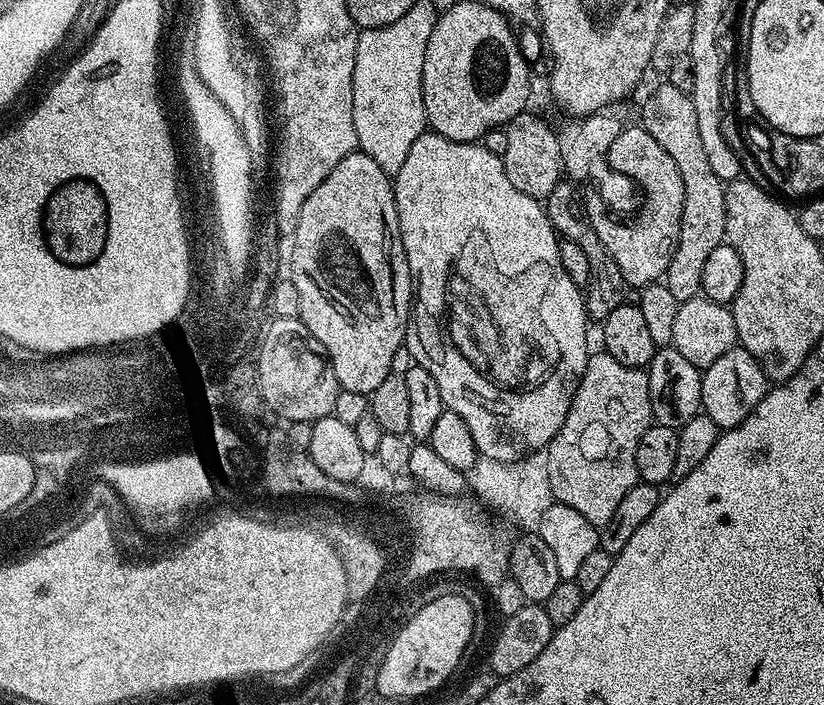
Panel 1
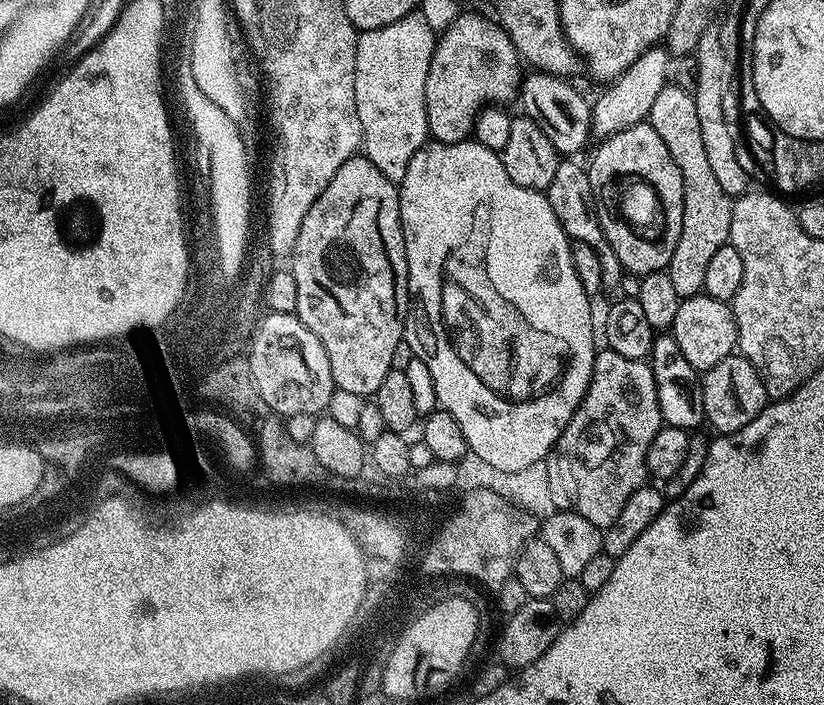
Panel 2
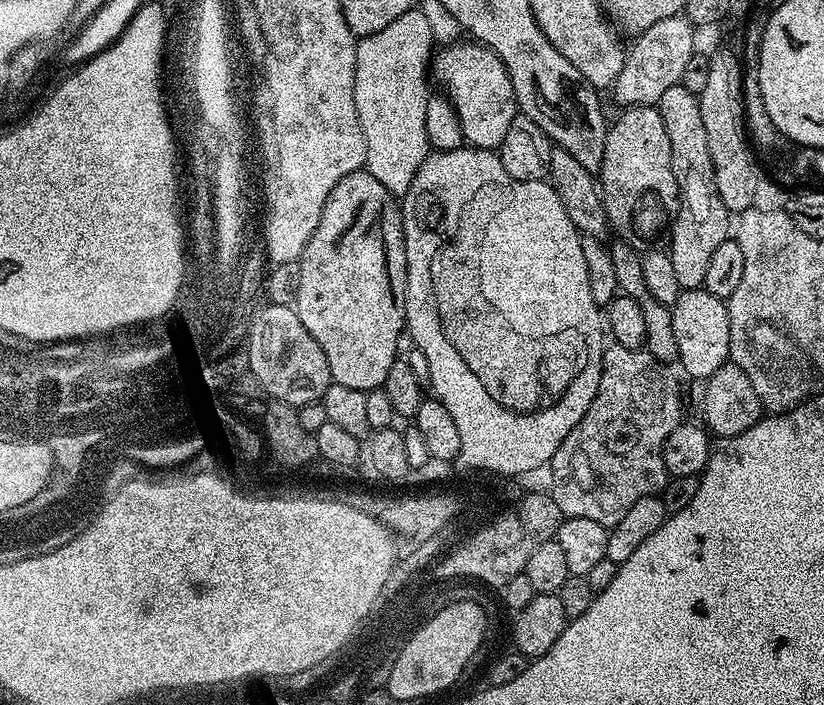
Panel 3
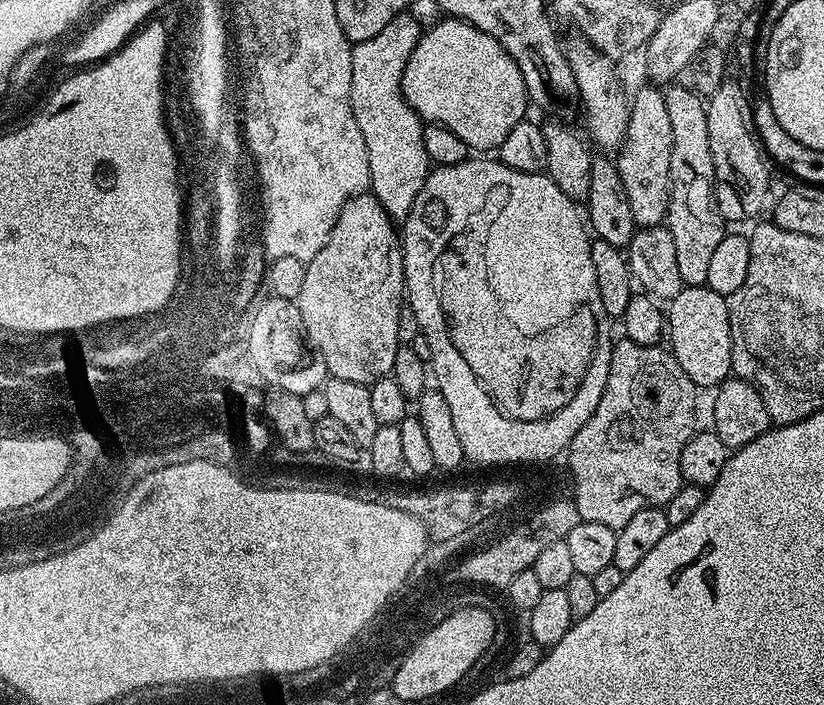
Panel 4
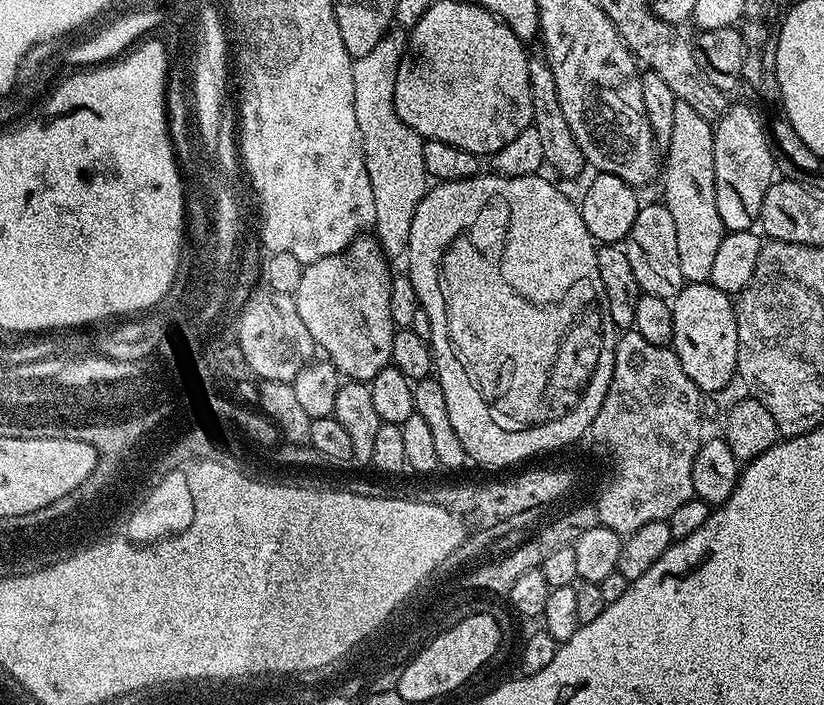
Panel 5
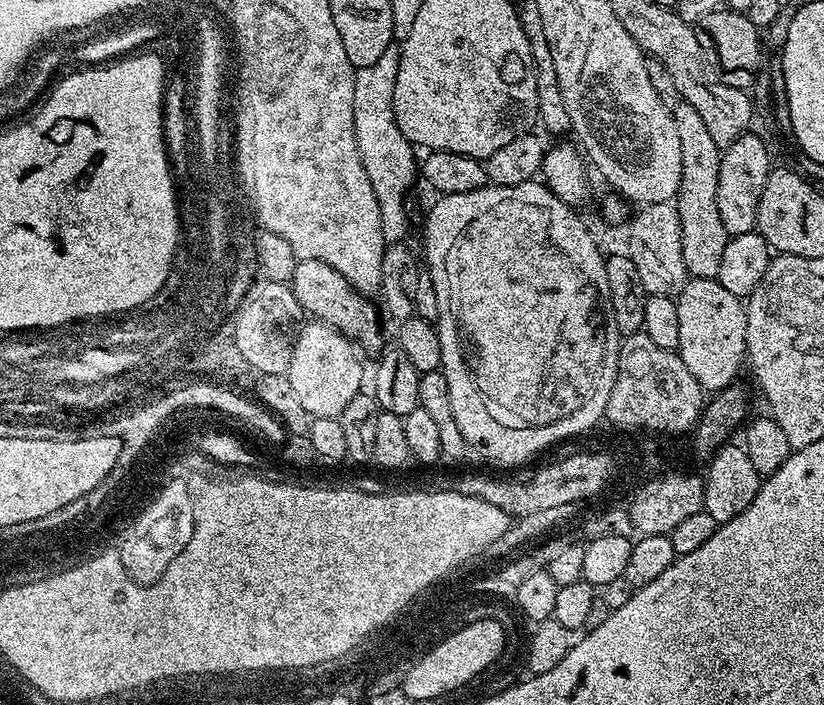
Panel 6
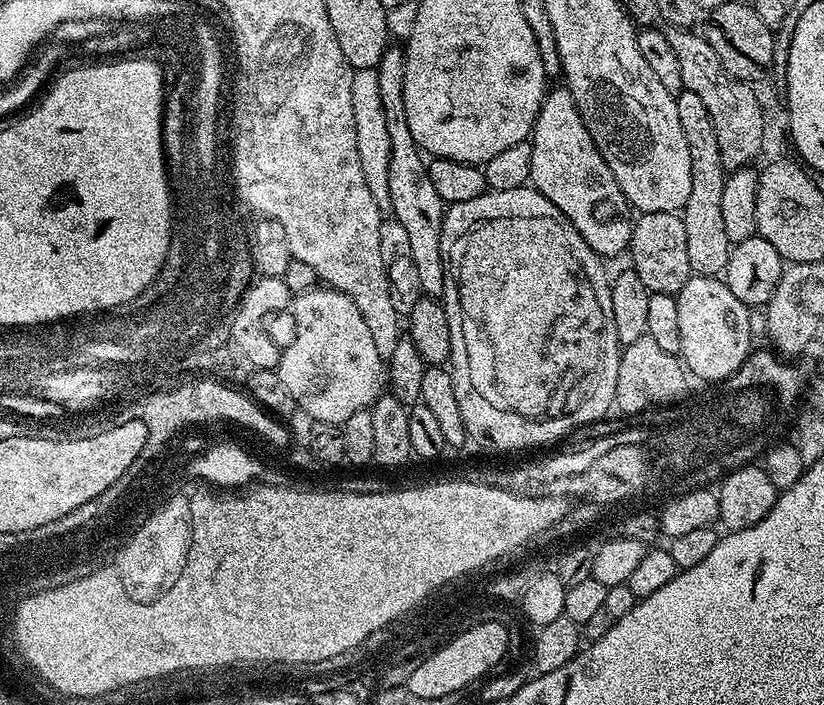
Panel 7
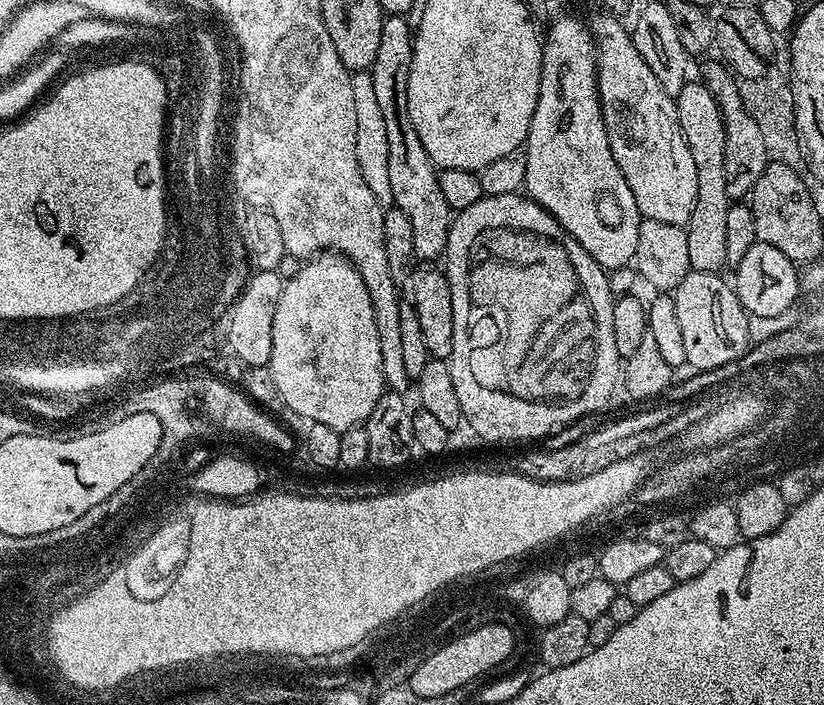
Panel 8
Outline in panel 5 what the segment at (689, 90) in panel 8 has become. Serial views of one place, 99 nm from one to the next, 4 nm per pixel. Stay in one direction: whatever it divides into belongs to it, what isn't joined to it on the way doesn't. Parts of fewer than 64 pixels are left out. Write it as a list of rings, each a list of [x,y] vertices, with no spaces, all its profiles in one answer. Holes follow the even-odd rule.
[[[676,101],[674,127],[670,129],[670,142],[666,146],[668,157],[662,160],[664,196],[662,203],[674,218],[674,230],[678,237],[678,263],[682,278],[690,284],[707,284],[710,269],[718,246],[722,246],[725,226],[722,214],[718,214],[716,183],[714,182],[714,134],[713,125],[698,110]]]

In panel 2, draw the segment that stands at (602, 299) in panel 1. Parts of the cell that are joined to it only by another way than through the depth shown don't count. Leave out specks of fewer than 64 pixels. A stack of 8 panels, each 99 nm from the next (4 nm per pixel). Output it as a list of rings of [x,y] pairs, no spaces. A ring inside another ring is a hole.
[[[572,158],[561,159],[558,170],[554,173],[554,182],[550,182],[546,195],[554,214],[558,214],[558,222],[568,239],[586,242],[590,246],[594,246],[594,254],[598,254],[598,262],[602,262],[602,282],[605,289],[616,290],[619,289],[626,273],[624,267],[618,262],[618,254],[614,254],[610,242],[606,242],[606,234],[602,230],[596,213],[596,199],[590,190],[587,167],[583,163],[575,164],[576,162]]]

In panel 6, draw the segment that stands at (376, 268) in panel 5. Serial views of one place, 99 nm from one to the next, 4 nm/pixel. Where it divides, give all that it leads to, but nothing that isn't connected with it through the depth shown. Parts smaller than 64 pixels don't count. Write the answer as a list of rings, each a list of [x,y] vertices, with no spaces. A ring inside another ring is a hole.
[[[297,259],[290,287],[298,298],[301,309],[307,315],[309,312],[313,321],[329,324],[361,349],[381,347],[380,316],[376,313],[375,306],[368,301],[371,299],[354,286],[350,286],[350,282],[346,282],[346,278],[342,278],[342,274],[334,270],[334,266],[326,266],[326,262],[317,260]]]

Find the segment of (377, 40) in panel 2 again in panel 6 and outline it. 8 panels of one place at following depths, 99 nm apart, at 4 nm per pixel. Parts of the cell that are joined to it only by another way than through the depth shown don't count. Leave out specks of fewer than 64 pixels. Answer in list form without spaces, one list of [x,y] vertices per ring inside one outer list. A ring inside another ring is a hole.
[[[390,47],[370,66],[356,69],[354,78],[354,134],[358,154],[362,158],[362,167],[366,169],[366,178],[370,178],[370,186],[374,186],[374,198],[378,198],[382,234],[388,246],[405,239],[403,236],[408,232],[408,191],[418,180],[417,153],[402,130],[398,130],[394,118],[394,82],[398,82],[399,61],[399,47]]]

